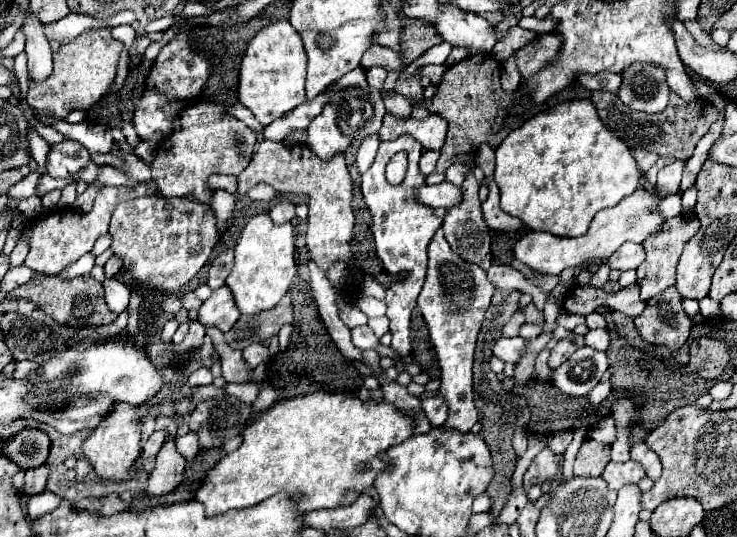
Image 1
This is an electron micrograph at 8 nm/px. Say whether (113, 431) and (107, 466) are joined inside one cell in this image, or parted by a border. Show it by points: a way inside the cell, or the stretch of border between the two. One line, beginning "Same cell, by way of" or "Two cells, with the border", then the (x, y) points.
Same cell, by way of (104, 447)

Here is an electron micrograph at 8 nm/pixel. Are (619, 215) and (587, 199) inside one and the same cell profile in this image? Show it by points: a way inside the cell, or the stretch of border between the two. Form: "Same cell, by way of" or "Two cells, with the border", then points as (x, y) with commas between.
Two cells, with the border (528, 231), (542, 231), (559, 237), (581, 237), (581, 235), (588, 231), (591, 221), (599, 211), (614, 207), (619, 201), (632, 195), (643, 186)

